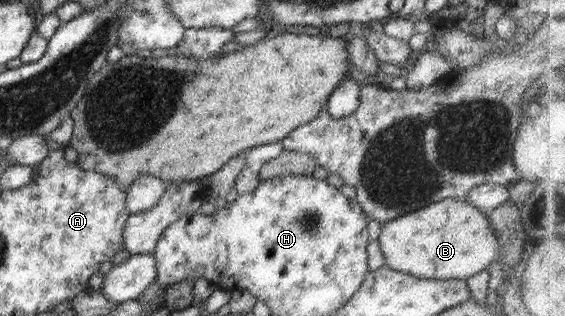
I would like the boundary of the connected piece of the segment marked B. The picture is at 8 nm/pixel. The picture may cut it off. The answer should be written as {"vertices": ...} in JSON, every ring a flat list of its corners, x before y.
{"vertices":[[446,199,382,224,377,242,382,254,385,255,385,265,394,271,428,280,467,281,487,270,490,263,500,257,500,250,498,250,500,242,488,221,488,214,482,213,468,201]]}

